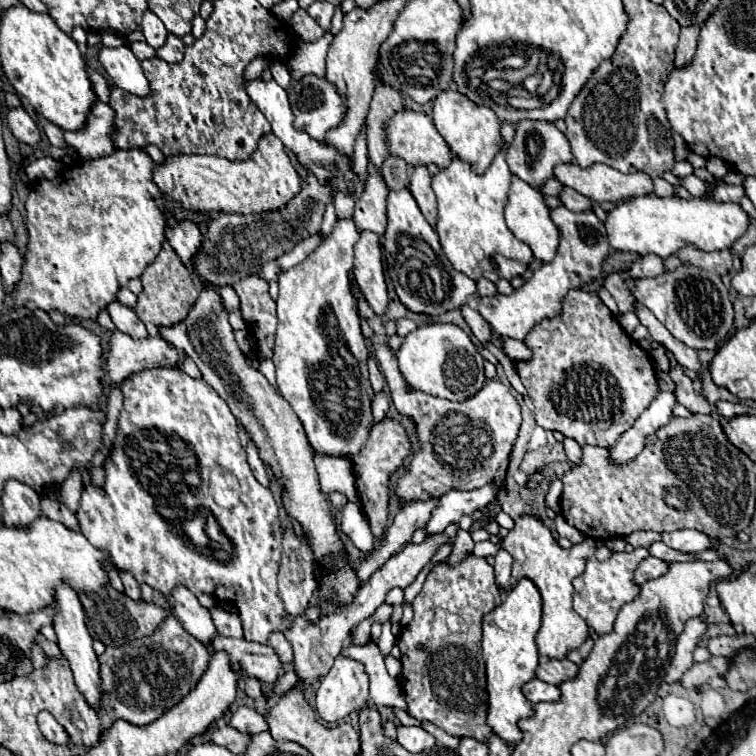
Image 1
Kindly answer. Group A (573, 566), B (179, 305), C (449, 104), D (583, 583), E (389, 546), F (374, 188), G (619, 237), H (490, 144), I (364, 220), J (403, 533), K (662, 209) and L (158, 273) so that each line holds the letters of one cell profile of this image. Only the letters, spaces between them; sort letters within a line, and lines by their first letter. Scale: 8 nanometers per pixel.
A
B L
C H
D
E J
F I
G K

